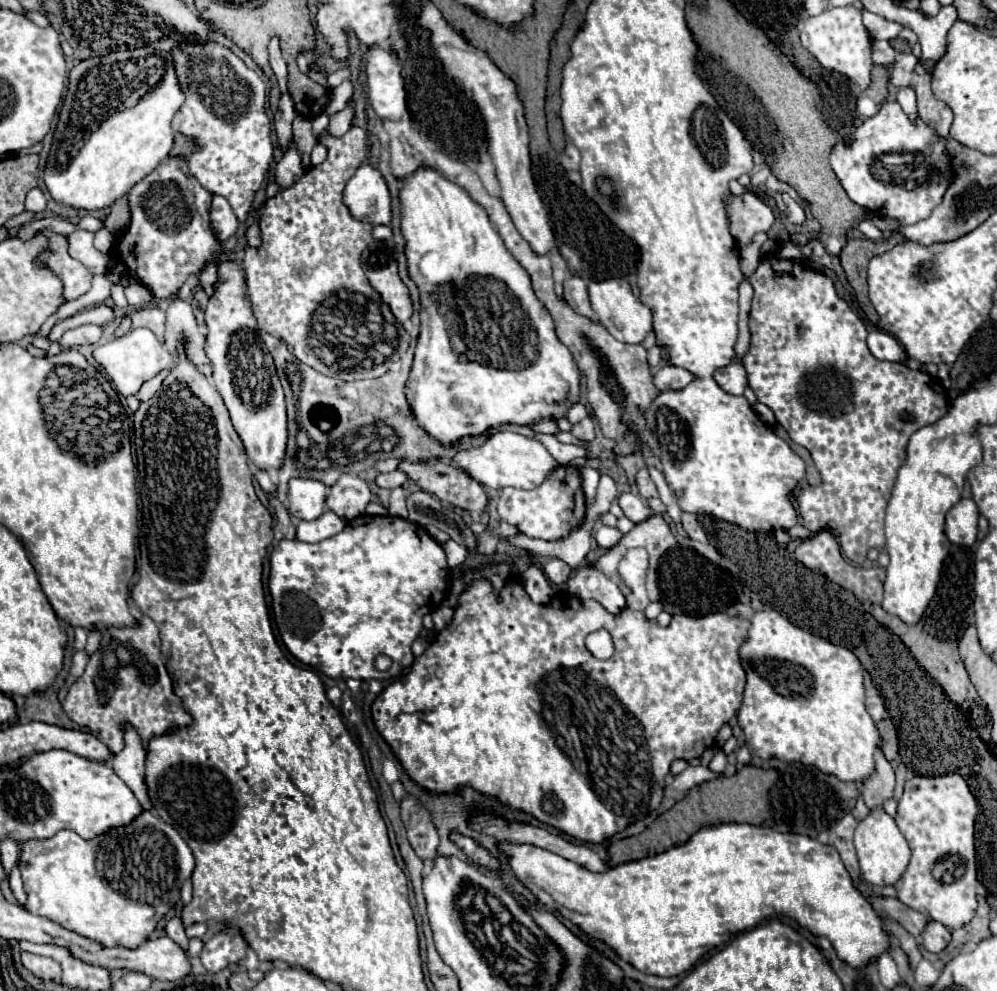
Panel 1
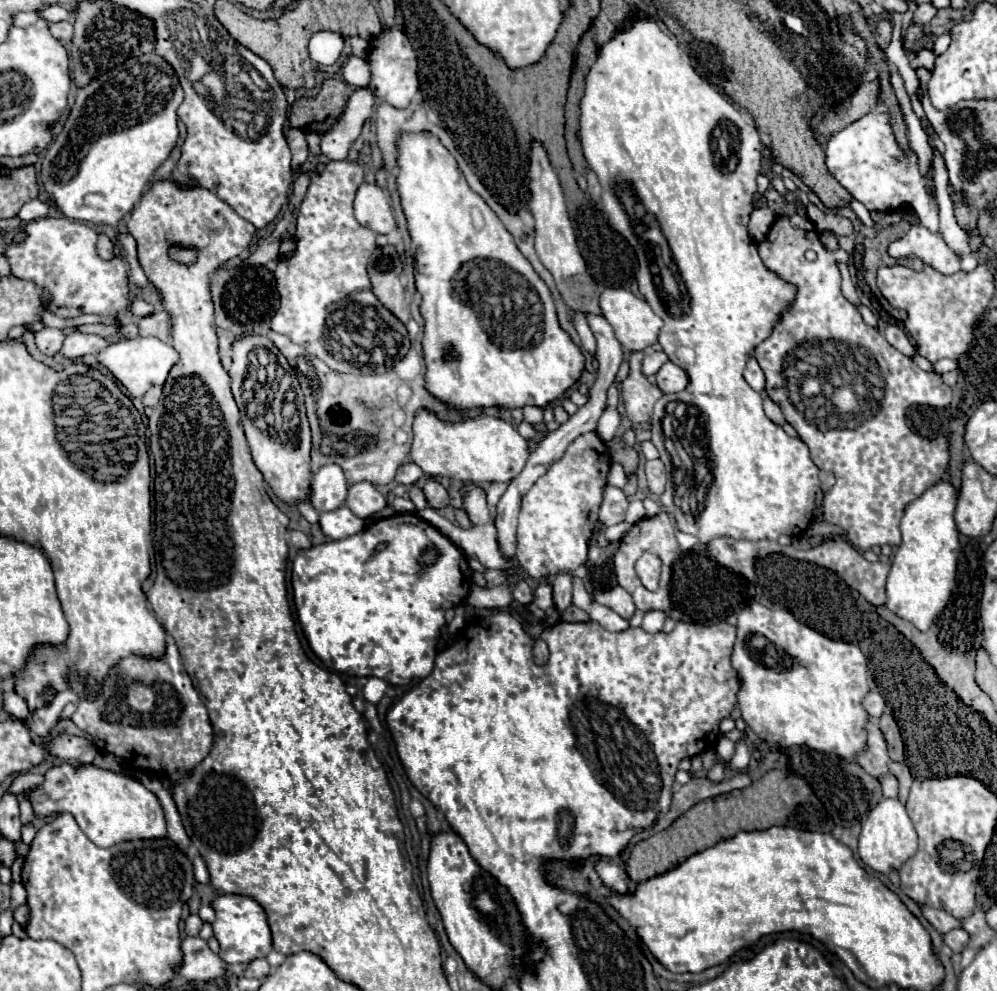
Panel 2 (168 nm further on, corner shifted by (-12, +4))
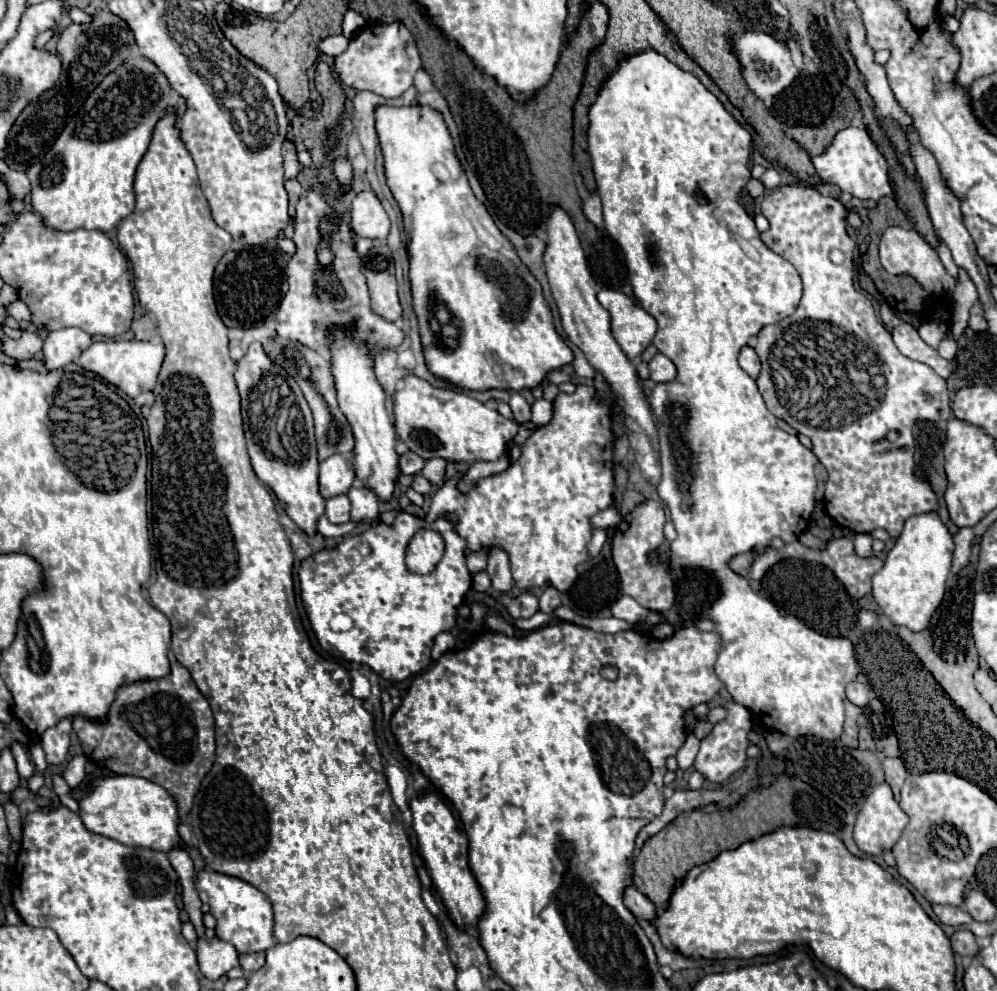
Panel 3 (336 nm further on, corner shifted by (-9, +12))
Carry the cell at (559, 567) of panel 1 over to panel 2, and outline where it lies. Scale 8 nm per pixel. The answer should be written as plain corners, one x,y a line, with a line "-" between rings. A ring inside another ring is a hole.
570,572
556,574
552,586
554,586
554,606
560,612
564,612
566,608
572,606
572,574

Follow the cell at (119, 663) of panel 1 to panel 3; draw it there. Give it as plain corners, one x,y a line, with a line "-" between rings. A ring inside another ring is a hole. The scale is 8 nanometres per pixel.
173,660
169,676
119,688
105,722
73,718
73,730
87,758
107,766
113,774
141,776
169,790
179,804
181,838
193,847
187,814
201,780
215,762
215,722
207,698
197,690
185,666

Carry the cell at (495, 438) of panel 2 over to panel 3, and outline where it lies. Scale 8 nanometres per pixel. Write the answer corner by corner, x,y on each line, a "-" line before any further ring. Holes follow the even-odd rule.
413,374
403,376
399,390
393,394
393,416
399,438
411,452
425,460
435,456
455,462
497,460
505,454
507,440
515,438
519,430
513,420
503,418
495,408
477,402
463,392
437,388

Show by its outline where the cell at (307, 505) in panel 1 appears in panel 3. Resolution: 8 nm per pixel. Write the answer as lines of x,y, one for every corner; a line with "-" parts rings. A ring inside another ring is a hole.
333,454
331,458
321,462
319,490
323,498
345,494
351,488
353,480
355,480
355,472
349,468
347,460
341,454

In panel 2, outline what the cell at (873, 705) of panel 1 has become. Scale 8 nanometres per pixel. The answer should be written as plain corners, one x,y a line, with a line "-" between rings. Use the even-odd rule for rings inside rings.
870,692
870,694
864,698
864,708
866,708
866,712
868,712
872,718
880,718
880,716
884,714
886,700
882,698
880,692

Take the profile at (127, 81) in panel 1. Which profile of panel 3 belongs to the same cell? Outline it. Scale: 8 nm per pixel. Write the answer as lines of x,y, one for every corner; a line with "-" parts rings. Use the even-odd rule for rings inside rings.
145,58
125,62
117,72
105,76
89,94
81,112
65,126
57,144
49,148
41,162
29,168
31,206
47,228
109,232
133,212
135,168
147,152
155,122
169,108
169,94
171,86
165,74

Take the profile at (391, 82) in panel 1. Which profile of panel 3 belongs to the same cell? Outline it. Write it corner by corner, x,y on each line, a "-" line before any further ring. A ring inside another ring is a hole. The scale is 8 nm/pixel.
401,22
365,26
355,38
351,38
347,50
335,56
333,66
345,86
353,86
355,90
369,90
383,98
401,96
413,84
413,76
419,68
421,58
415,40

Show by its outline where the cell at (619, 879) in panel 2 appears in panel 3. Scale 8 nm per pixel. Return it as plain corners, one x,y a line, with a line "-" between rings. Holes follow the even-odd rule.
635,886
625,888
623,900
625,900
625,906
633,912
635,918
641,918
641,920
647,920
647,922
657,918
657,910
655,910
653,902
647,896
643,896

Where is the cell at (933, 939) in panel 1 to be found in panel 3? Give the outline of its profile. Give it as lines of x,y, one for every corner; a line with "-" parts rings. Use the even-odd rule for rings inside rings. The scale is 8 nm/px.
957,930
951,936
951,944
953,944
953,952
957,952
959,956
977,956
979,954
979,946
975,942
975,936
969,930

